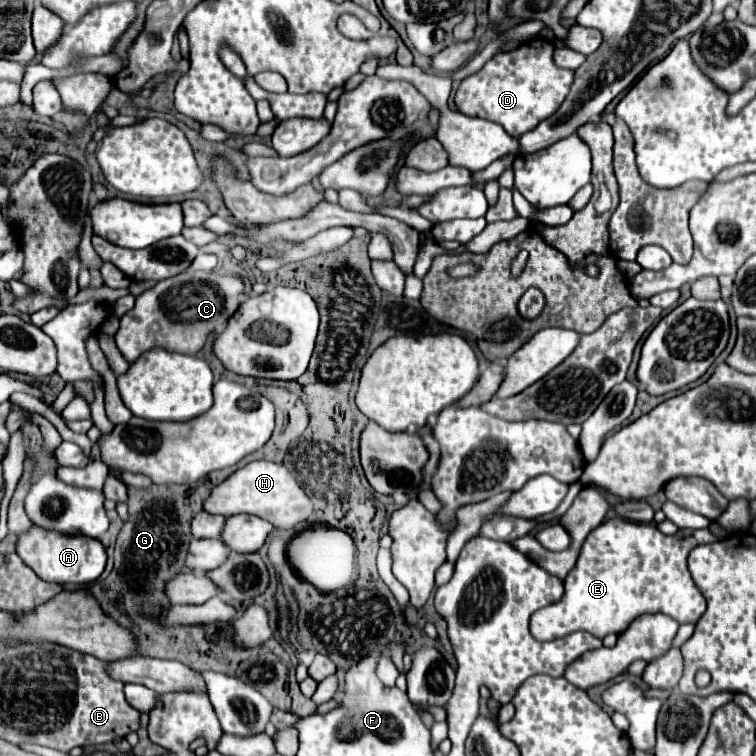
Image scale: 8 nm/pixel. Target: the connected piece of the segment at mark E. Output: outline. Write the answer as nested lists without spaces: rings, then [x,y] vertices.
[[[611,518],[595,528],[585,540],[579,560],[565,578],[565,594],[557,604],[537,610],[531,616],[531,634],[535,640],[555,640],[571,632],[585,630],[595,638],[603,640],[607,634],[621,634],[627,626],[643,614],[667,614],[679,624],[695,624],[705,612],[705,598],[695,586],[689,570],[687,556],[699,544],[715,542],[717,538],[707,530],[679,530],[673,536],[665,536],[657,530],[655,524],[639,524],[623,518]]]

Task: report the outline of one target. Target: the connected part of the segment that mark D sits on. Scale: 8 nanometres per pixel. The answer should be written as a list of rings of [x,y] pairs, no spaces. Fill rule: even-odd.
[[[537,36],[537,42],[533,38],[531,42],[521,44],[513,52],[495,54],[489,62],[485,62],[479,72],[467,76],[459,84],[455,94],[457,110],[467,116],[497,122],[513,138],[519,138],[525,132],[533,130],[541,120],[557,112],[573,82],[571,70],[561,70],[553,64],[553,50],[555,48],[551,46],[551,42]],[[509,70],[513,70],[513,74],[509,74]]]

